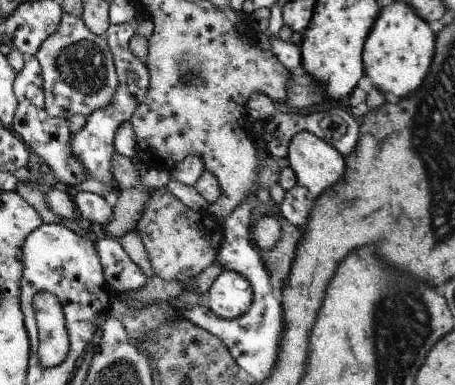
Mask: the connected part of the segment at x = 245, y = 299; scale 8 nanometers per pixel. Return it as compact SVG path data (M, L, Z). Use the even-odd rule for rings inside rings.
M223 270L209 288L204 303L214 316L232 320L248 312L252 301L251 282L240 273Z

